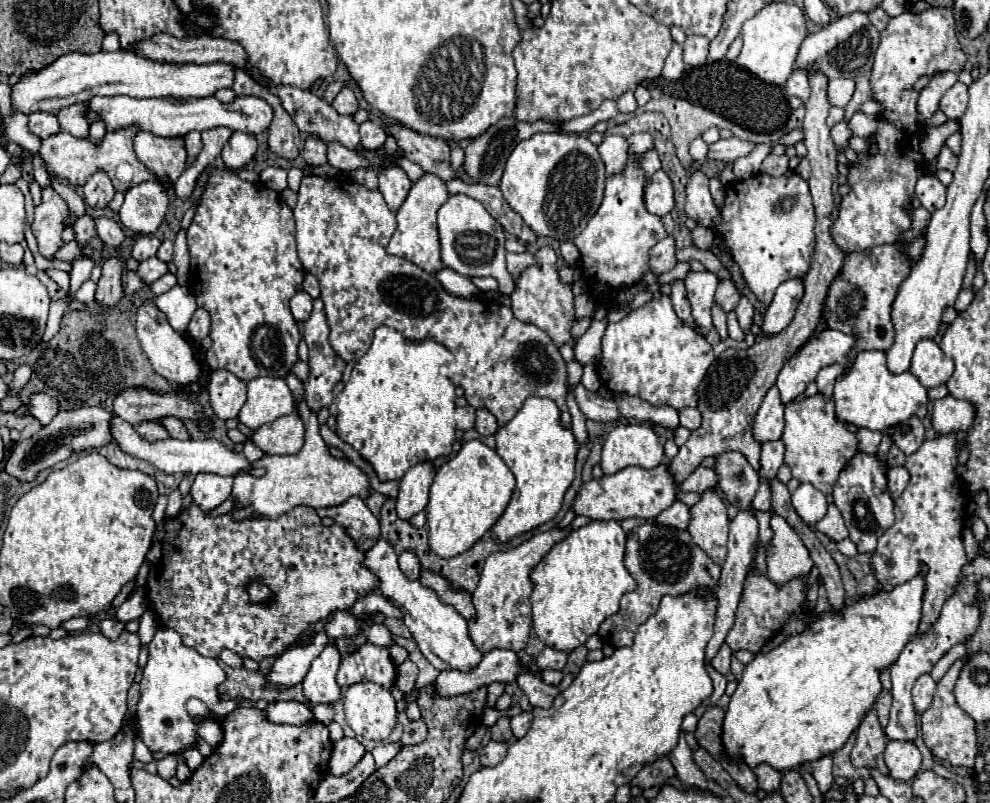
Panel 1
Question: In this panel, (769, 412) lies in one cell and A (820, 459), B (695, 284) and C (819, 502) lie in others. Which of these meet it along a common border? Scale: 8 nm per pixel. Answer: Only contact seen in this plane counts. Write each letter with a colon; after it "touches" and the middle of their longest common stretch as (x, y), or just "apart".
A: touches (784, 420)
B: apart
C: apart

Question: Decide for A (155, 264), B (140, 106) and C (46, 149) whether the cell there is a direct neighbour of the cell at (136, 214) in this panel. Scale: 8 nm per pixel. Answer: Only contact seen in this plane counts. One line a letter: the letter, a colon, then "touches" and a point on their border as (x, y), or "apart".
A: apart
B: apart
C: touches (140, 182)

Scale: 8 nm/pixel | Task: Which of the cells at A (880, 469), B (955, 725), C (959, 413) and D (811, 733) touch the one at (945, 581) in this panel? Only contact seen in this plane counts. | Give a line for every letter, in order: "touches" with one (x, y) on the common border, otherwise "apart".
A: touches (889, 527)
B: apart
C: touches (946, 434)
D: touches (923, 593)

